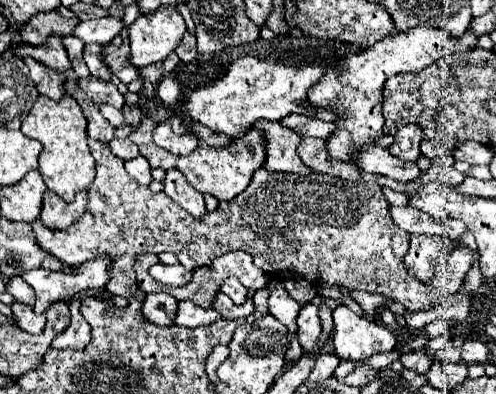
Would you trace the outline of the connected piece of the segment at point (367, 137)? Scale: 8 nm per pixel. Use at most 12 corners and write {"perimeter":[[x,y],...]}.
{"perimeter":[[415,27],[329,69],[309,99],[339,113],[331,157],[383,135],[389,77],[473,49],[467,31]]}

